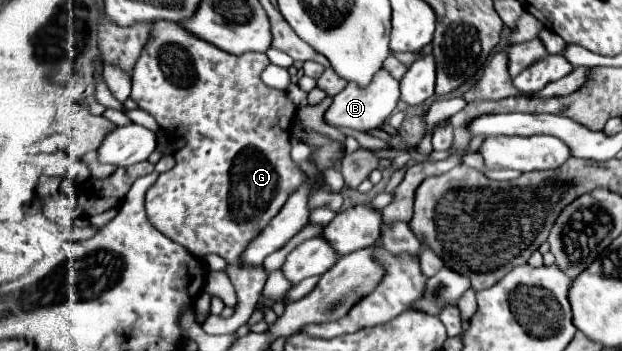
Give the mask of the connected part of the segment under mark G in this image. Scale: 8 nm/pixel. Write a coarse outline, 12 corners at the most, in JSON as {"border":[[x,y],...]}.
{"border":[[159,21],[131,99],[177,165],[149,223],[221,255],[231,335],[261,297],[247,243],[307,181],[289,155],[297,107],[231,55]]}

